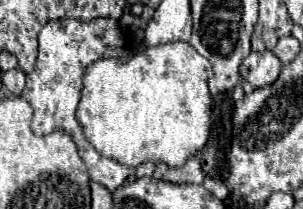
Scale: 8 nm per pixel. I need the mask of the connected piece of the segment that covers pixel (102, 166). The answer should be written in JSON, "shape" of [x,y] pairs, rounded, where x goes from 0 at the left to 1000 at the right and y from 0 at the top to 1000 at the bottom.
{"shape":[[[317,86],[304,105],[264,105],[264,96],[178,96],[158,105],[132,163],[125,163],[125,278],[112,335],[92,354],[86,421],[73,440],[73,469],[86,469],[112,517],[106,565],[106,632],[119,651],[165,641],[172,622],[205,612],[211,632],[231,632],[264,756],[277,766],[297,861],[337,880],[363,919],[376,919],[389,890],[416,871],[416,852],[449,833],[449,804],[409,794],[370,756],[330,746],[304,689],[284,670],[271,603],[251,565],[257,488],[271,478],[271,364],[284,325],[323,287],[350,278],[416,278],[422,268],[422,191],[409,144],[396,134],[389,96],[376,86]]]}

